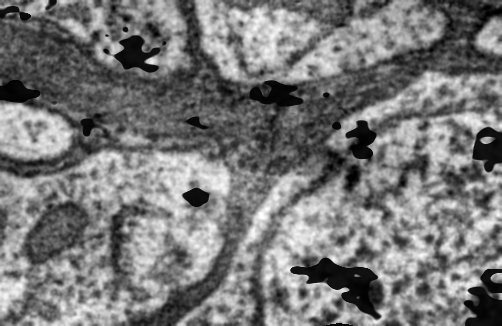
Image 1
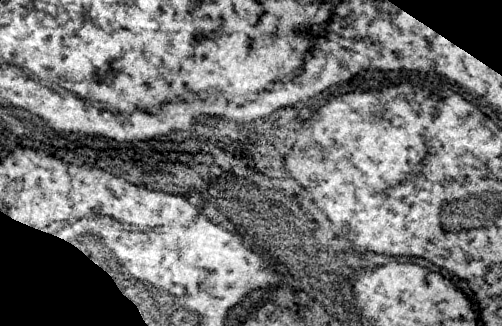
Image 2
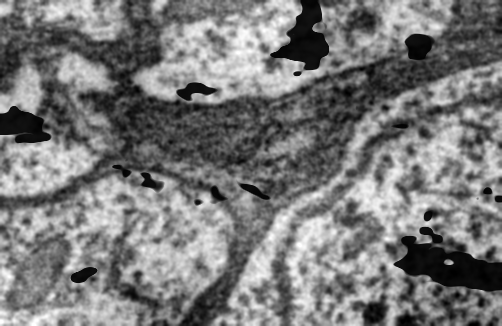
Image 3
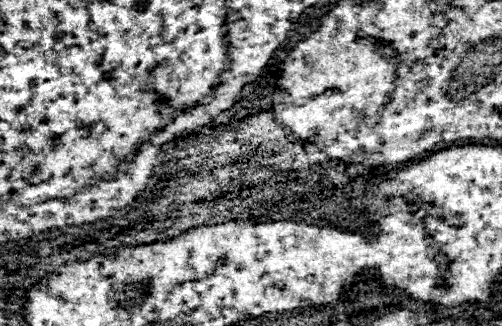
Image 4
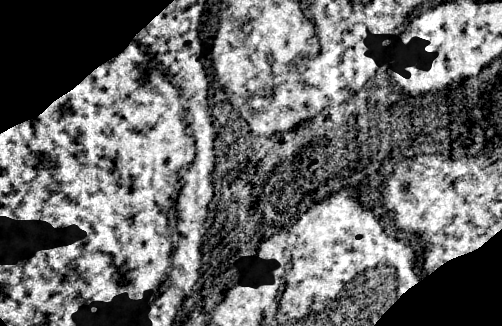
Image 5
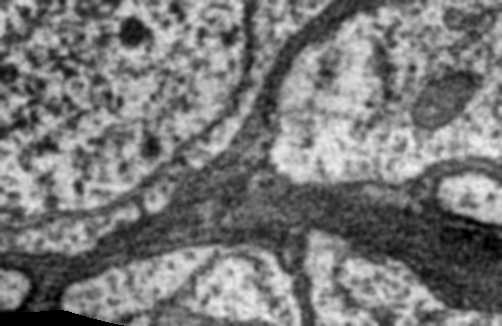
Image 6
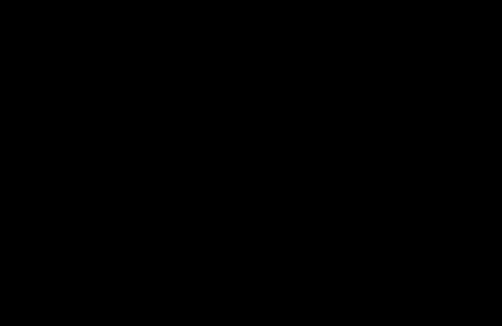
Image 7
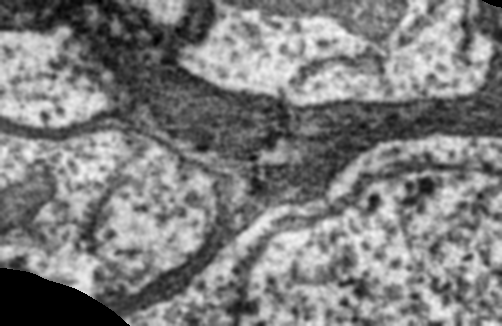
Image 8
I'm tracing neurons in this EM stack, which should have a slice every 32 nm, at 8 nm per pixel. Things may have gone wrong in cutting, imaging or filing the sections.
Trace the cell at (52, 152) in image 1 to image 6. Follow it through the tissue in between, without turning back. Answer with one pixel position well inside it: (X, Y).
(478, 196)

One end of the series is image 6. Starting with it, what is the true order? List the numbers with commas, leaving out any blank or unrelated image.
6, 1, 5, 2, 8, 3, 4

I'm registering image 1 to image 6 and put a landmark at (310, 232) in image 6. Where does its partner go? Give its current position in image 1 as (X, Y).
(191, 95)

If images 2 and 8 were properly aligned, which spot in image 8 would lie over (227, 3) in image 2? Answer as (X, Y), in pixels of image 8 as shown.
(331, 304)

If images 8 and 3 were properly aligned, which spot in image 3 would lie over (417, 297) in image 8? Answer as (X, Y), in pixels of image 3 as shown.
(450, 241)

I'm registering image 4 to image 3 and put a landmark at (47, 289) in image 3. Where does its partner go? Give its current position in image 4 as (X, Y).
(465, 55)

